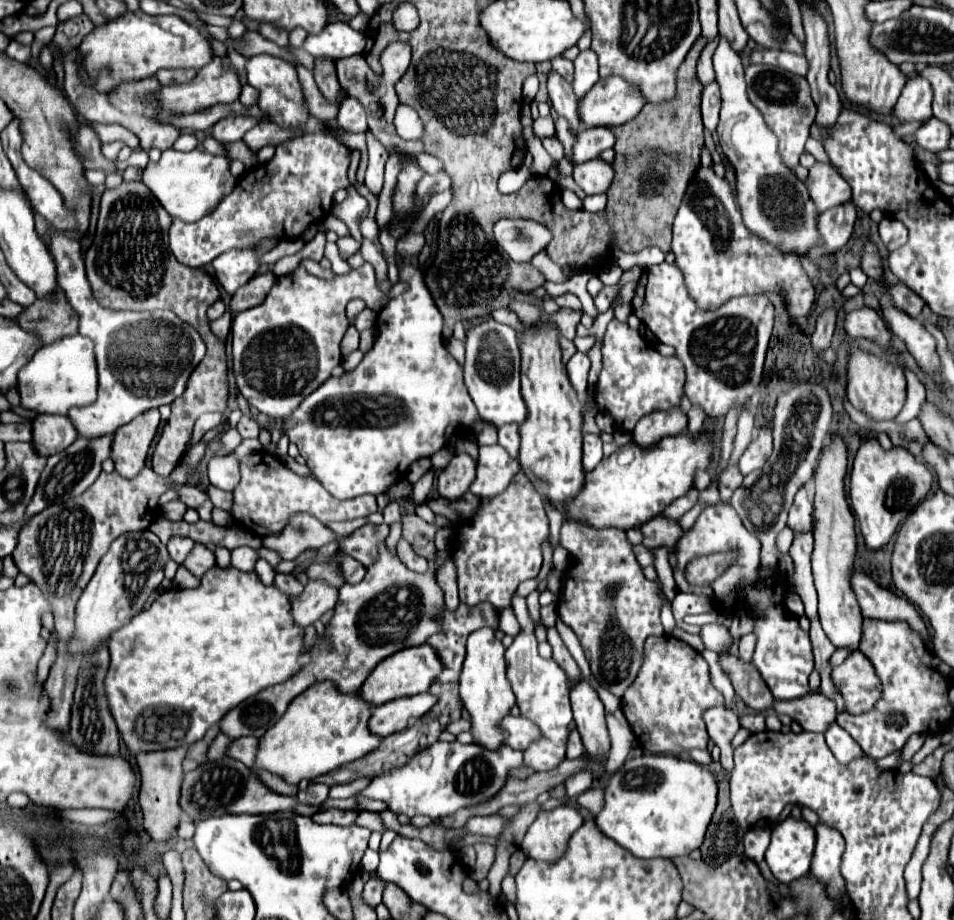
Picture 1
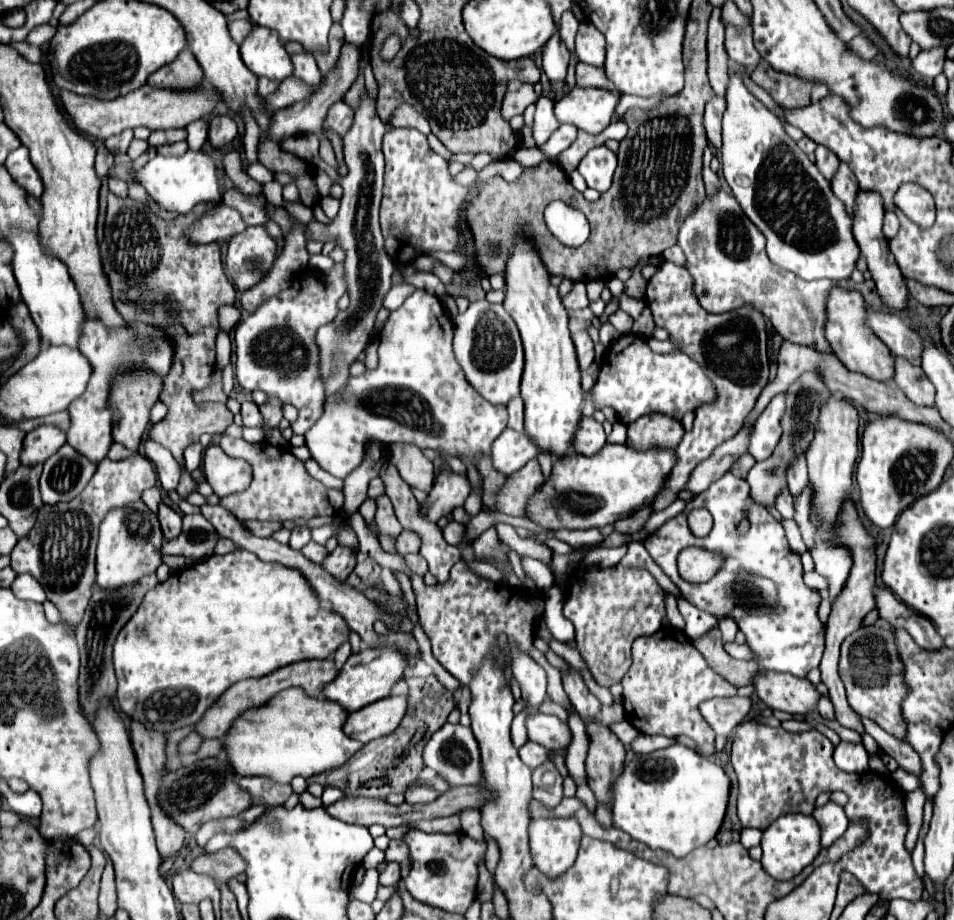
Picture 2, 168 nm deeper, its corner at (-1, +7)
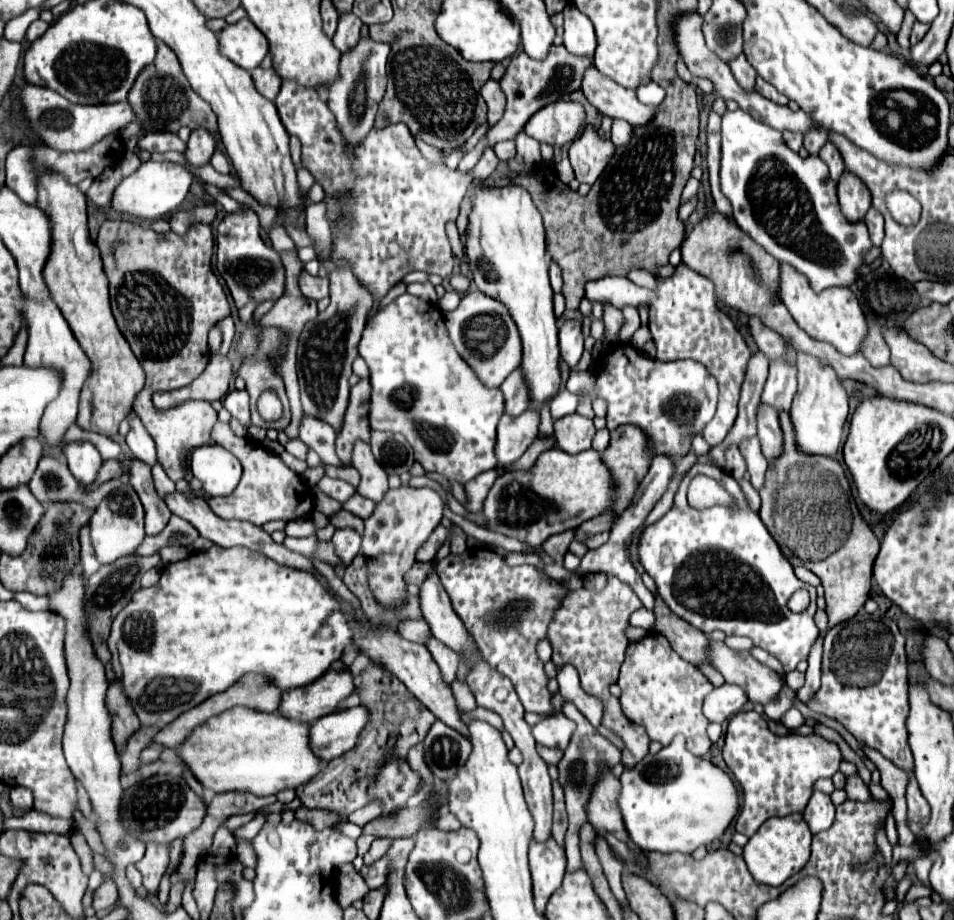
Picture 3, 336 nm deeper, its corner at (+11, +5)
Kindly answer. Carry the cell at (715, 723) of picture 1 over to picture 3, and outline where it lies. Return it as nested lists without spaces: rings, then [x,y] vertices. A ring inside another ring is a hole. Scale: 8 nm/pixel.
[[[724,682],[722,686],[716,686],[704,698],[704,716],[710,722],[724,724],[736,712],[740,712],[746,702],[748,702],[748,696],[744,694],[744,690],[740,686],[732,686],[732,684]]]

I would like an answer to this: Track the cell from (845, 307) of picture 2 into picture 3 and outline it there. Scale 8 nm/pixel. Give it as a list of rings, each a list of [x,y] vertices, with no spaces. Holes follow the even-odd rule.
[[[780,262],[780,300],[784,302],[796,324],[814,340],[830,342],[838,352],[846,356],[860,352],[860,342],[868,332],[868,324],[850,288],[834,286],[822,292],[814,292],[812,286],[808,286],[808,280],[804,280],[798,270],[792,270],[790,266],[784,266]]]

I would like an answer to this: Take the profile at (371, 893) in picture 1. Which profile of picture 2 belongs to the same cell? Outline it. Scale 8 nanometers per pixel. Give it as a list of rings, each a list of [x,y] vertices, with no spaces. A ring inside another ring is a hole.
[[[382,862],[378,864],[380,872],[380,884],[382,886],[392,886],[400,882],[400,866],[396,862]]]

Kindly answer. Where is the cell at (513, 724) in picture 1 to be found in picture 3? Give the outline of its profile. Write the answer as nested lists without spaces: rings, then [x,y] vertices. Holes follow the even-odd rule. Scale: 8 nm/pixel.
[[[556,712],[556,714],[546,716],[544,720],[540,720],[532,728],[532,734],[534,734],[536,742],[546,746],[546,748],[566,750],[574,730],[576,730],[576,724],[572,720],[568,720],[562,712]]]

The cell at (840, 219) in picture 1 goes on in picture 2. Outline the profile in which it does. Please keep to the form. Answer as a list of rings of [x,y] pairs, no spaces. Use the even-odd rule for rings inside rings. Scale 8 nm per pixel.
[[[840,164],[834,180],[832,180],[832,192],[836,198],[840,198],[840,202],[846,206],[848,216],[854,216],[854,200],[858,194],[858,184],[856,184],[856,176],[852,174],[852,170],[846,164]]]

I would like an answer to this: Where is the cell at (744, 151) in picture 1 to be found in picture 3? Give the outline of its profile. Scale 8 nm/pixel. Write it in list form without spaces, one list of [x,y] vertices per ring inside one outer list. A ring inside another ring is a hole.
[[[734,110],[734,112],[726,112],[722,116],[722,170],[720,170],[720,178],[722,178],[722,192],[730,200],[732,208],[734,208],[734,218],[736,218],[738,226],[744,232],[748,232],[752,236],[752,240],[756,244],[760,244],[770,256],[774,256],[776,260],[786,262],[786,264],[794,266],[798,272],[802,272],[810,280],[810,284],[812,284],[814,290],[820,292],[820,290],[830,288],[830,286],[850,286],[850,284],[854,284],[858,280],[858,268],[864,262],[864,254],[872,248],[872,242],[868,238],[868,230],[866,230],[866,224],[864,222],[848,222],[848,218],[844,218],[844,214],[840,210],[840,204],[838,204],[838,198],[836,198],[836,184],[832,182],[832,178],[828,174],[828,166],[824,166],[824,162],[818,156],[802,158],[798,152],[790,150],[784,144],[780,130],[774,130],[772,126],[766,126],[762,122],[756,122],[744,110]]]

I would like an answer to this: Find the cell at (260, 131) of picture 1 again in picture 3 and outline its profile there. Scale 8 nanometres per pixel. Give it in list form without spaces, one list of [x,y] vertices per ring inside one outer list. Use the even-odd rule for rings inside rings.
[[[352,12],[340,14],[338,30],[336,30],[334,38],[332,38],[334,46],[338,50],[342,50],[342,52],[346,52],[348,48],[356,46],[356,42],[360,40],[360,28],[362,28],[362,22],[360,22],[360,18],[352,16]]]

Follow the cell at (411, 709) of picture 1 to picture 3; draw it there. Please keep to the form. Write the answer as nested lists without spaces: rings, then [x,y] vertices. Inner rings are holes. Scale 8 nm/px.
[[[364,706],[328,714],[310,726],[310,750],[314,750],[322,762],[334,760],[354,748],[366,722],[368,710]]]

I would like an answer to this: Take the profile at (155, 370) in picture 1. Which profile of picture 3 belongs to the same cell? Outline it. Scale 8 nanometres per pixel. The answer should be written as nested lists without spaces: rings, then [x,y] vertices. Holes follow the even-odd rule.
[[[70,442],[66,444],[64,454],[66,454],[72,476],[82,486],[90,486],[96,480],[96,474],[102,466],[102,458],[98,450],[90,442]]]

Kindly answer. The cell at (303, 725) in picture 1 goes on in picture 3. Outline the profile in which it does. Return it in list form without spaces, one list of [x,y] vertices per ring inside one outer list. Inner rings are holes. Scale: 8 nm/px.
[[[242,706],[222,712],[216,718],[204,722],[204,726],[198,726],[182,742],[180,758],[186,764],[186,768],[194,774],[194,778],[214,794],[238,790],[238,792],[250,792],[254,796],[272,796],[284,788],[296,790],[300,784],[312,780],[322,768],[322,762],[312,754],[308,746],[308,724],[284,718],[278,712],[266,714]]]

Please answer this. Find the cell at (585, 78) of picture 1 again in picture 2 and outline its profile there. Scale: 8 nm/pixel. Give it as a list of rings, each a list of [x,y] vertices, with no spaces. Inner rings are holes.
[[[582,22],[576,34],[576,56],[580,62],[592,64],[596,68],[604,66],[604,34],[596,30],[592,22]]]

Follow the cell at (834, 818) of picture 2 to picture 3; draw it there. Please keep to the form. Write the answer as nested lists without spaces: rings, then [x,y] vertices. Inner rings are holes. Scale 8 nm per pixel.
[[[816,790],[804,810],[804,820],[808,822],[812,834],[828,830],[834,822],[834,804],[830,800],[830,794]]]

